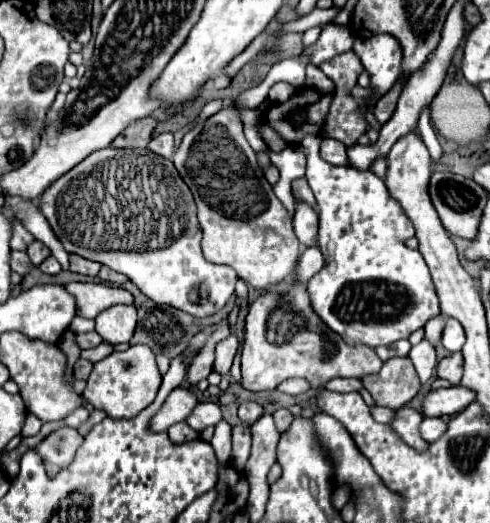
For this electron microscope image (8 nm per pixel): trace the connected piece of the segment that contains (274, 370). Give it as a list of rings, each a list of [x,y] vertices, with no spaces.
[[[286,280],[288,284],[280,284],[276,286],[272,292],[266,292],[262,294],[256,302],[252,302],[250,306],[250,312],[246,316],[246,344],[244,344],[244,350],[242,350],[242,388],[246,390],[252,390],[252,392],[258,392],[258,390],[274,390],[282,380],[288,380],[288,378],[304,378],[310,382],[312,388],[322,388],[328,380],[340,376],[340,378],[364,378],[368,374],[378,374],[380,368],[382,368],[382,360],[376,356],[376,352],[368,346],[348,346],[338,334],[334,334],[332,330],[328,330],[328,326],[324,326],[324,322],[320,322],[320,318],[316,318],[316,314],[312,314],[312,308],[308,306],[308,294],[306,294],[306,286],[300,286],[300,284],[294,284],[294,280]]]

